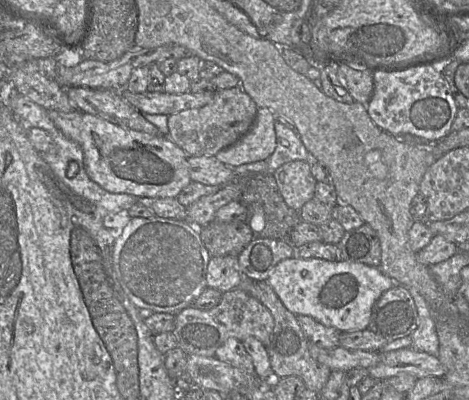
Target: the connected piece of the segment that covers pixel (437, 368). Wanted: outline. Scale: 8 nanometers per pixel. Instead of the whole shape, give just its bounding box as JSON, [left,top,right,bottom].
[367,348,444,380]

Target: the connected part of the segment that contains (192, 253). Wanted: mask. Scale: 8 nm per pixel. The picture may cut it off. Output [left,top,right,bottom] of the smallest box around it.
[112,215,211,315]

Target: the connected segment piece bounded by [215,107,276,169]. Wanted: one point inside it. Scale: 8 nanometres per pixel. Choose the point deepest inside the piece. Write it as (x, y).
(259, 143)

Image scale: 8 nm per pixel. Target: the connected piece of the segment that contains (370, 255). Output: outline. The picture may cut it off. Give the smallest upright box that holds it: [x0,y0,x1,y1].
[338,223,381,267]

